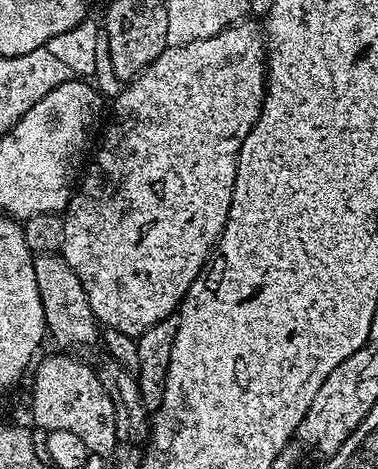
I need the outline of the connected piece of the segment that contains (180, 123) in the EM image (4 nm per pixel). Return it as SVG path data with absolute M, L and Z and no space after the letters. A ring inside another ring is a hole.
M245 18L239 24L231 24L229 28L210 38L202 38L198 42L173 44L165 48L162 54L158 54L158 58L154 58L154 62L150 62L146 70L142 70L121 88L124 89L117 94L116 101L112 104L112 125L105 130L100 149L99 144L95 149L96 157L94 152L90 163L83 169L72 193L72 201L63 213L65 236L62 255L81 279L99 323L105 329L117 328L120 332L139 334L150 326L162 322L179 309L180 303L184 301L184 295L207 264L208 257L212 255L216 241L226 226L236 181L236 156L242 150L242 142L246 142L246 134L250 134L250 130L258 122L264 105L266 33L259 23L255 24L252 18Z

